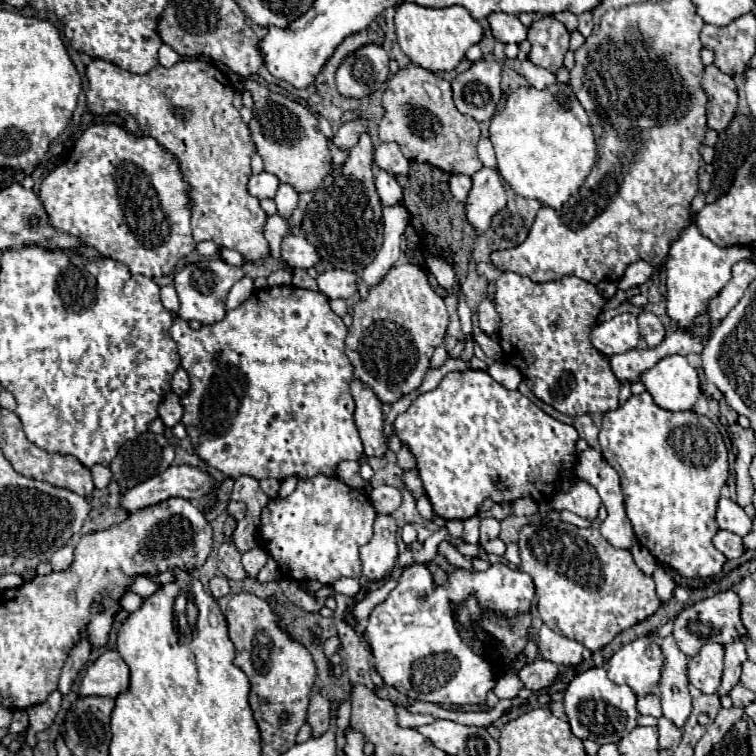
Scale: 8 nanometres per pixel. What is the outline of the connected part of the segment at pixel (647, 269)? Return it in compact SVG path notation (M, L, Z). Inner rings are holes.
M635 261L635 263L631 263L631 267L627 267L623 277L615 285L617 285L617 289L639 287L651 277L651 273L653 273L653 267L647 261Z

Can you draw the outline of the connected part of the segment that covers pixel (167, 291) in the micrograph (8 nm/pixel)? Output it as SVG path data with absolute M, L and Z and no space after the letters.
M173 285L161 287L161 301L163 301L163 305L165 305L173 315L177 315L179 299L177 299L177 293L175 293L175 287L173 287Z

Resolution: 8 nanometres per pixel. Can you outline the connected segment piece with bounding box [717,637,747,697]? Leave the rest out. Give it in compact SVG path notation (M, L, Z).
M745 637L739 641L733 641L731 645L725 647L725 669L723 669L723 679L721 679L721 687L717 689L719 697L729 695L731 687L735 687L735 683L739 683L739 675L741 675L741 665L743 661L747 661L747 653L745 653Z

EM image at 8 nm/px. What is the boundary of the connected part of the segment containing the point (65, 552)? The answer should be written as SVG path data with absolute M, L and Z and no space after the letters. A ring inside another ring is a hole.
M69 545L61 547L59 551L55 551L53 557L49 559L53 571L65 571L71 565L71 561L73 561L73 547L69 547Z

